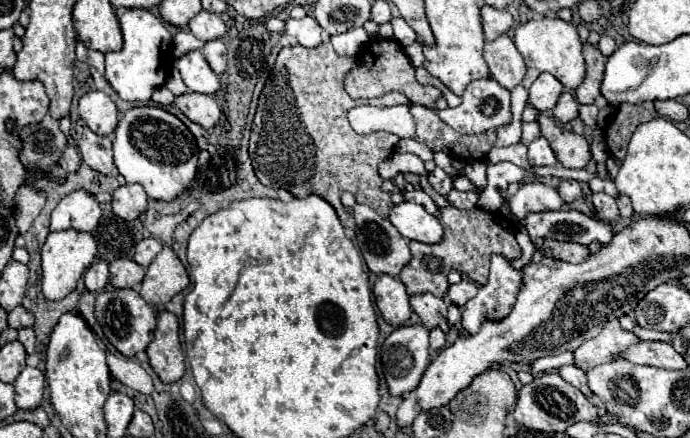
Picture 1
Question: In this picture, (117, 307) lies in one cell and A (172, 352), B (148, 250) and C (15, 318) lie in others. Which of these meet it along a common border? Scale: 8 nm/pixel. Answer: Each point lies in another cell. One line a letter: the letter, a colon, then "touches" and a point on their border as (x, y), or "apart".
A: touches (153, 332)
B: apart
C: apart

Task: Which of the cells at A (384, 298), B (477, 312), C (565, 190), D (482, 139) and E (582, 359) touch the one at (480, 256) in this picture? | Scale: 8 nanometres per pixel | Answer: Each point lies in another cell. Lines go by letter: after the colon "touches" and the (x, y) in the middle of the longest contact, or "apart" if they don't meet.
A: touches (404, 286)
B: touches (490, 263)
C: apart
D: apart
E: apart

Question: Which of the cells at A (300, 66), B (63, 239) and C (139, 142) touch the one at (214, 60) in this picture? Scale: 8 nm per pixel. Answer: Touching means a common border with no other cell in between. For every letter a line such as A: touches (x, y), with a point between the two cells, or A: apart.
A: apart
B: apart
C: apart

